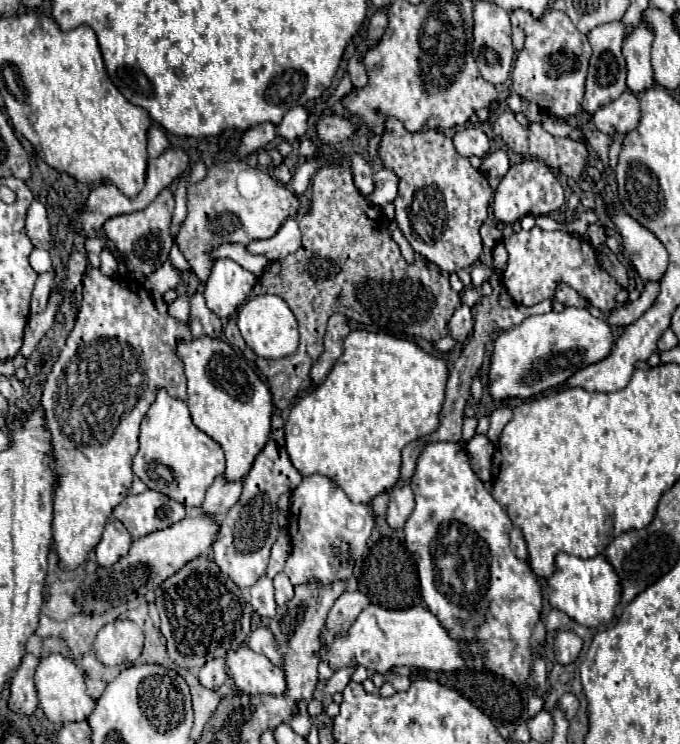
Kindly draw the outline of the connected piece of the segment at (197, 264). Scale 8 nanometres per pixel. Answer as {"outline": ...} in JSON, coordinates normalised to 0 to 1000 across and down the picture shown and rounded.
{"outline":[[[354,215],[313,220],[299,245],[281,247],[275,253],[275,269],[278,288],[266,301],[260,328],[296,379],[307,374],[307,363],[313,355],[304,344],[310,331],[331,325],[366,328],[372,323],[399,320],[425,290],[437,288],[443,277],[437,261],[428,258],[419,247],[410,247],[396,231],[369,226]]]}

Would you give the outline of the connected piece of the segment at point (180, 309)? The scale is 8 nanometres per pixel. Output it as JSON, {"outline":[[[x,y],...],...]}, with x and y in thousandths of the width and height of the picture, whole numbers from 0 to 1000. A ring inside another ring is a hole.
{"outline":[[[263,398],[251,411],[249,411],[249,422],[263,430],[263,433],[272,433],[278,430],[278,401],[275,398]]]}

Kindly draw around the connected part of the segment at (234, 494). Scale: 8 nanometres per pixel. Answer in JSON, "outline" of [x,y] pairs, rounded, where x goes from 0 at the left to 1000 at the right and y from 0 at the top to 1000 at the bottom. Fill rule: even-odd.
{"outline":[[[319,640],[313,653],[304,659],[301,677],[296,683],[310,694],[331,691],[343,677],[349,677],[354,659],[357,659],[357,645],[334,648],[328,640]]]}

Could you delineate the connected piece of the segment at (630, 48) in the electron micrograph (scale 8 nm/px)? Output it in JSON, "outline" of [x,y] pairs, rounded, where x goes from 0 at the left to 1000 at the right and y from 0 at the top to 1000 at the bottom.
{"outline":[[[943,27],[922,48],[916,59],[916,73],[922,81],[922,116],[928,124],[940,126],[960,116],[960,91],[957,91],[957,56],[960,43],[949,27]]]}

